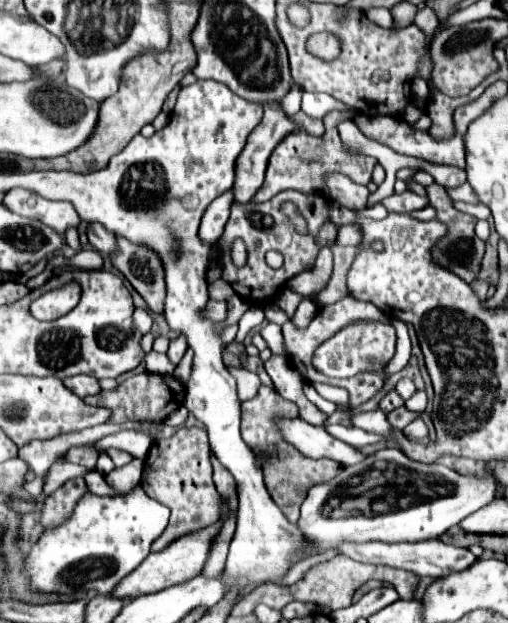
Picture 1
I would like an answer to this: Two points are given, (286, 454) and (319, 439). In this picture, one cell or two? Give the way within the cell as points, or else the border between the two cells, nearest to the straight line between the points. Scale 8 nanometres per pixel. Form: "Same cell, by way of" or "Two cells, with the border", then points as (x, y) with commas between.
Two cells, with the border (279, 428), (283, 438), (305, 456), (312, 459), (329, 459), (336, 462)

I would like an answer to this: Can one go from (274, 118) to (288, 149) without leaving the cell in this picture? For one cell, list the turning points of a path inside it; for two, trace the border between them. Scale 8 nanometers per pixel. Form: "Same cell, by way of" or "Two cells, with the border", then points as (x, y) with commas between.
Two cells, with the border (250, 202), (251, 198), (263, 185), (268, 161), (273, 150), (289, 134), (304, 131)

